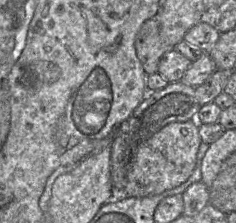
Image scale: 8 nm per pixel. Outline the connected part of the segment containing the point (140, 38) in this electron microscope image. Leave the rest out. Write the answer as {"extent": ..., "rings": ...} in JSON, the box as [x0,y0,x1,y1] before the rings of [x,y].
{"extent":[135,17,172,75],"rings":[[[156,17],[142,24],[135,39],[135,49],[146,75],[158,72],[160,58],[172,47],[168,47],[163,42]]]}

